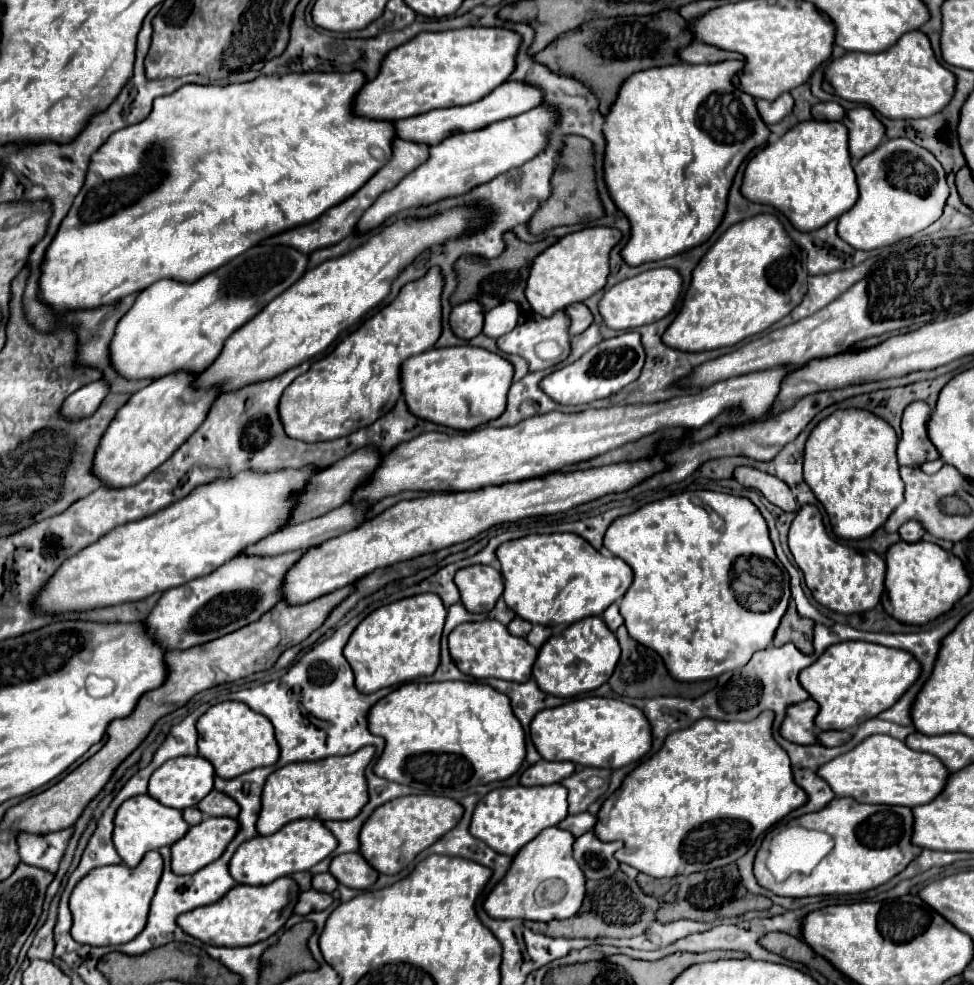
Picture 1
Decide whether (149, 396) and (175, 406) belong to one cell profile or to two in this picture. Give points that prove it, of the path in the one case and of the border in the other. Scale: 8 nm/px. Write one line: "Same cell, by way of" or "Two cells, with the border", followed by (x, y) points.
Same cell, by way of (166, 401)

